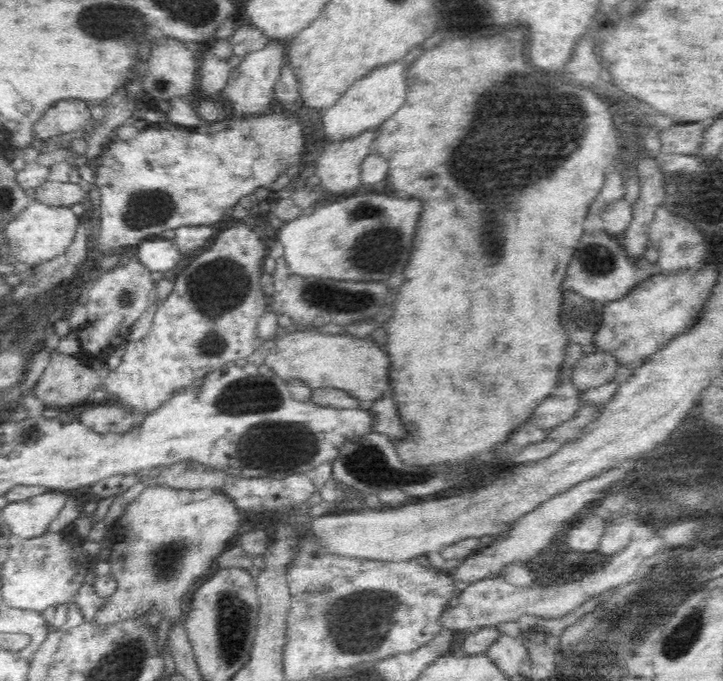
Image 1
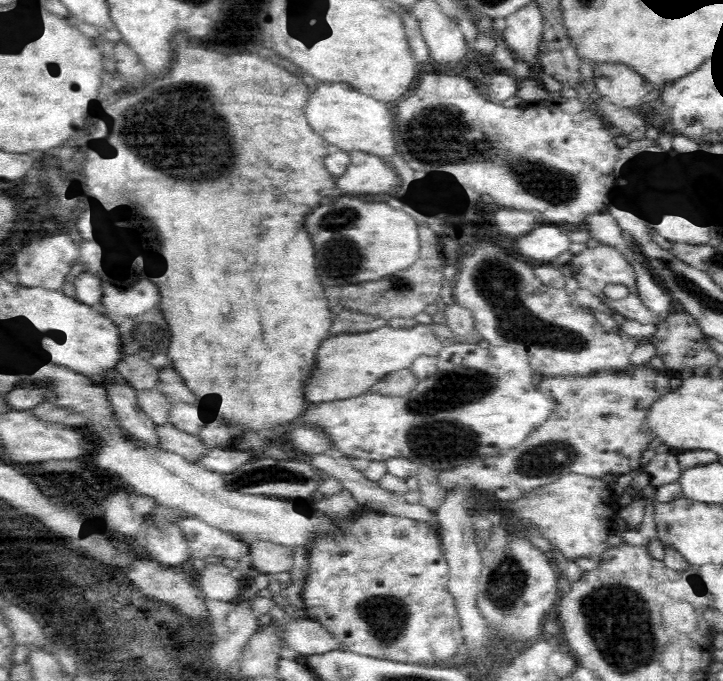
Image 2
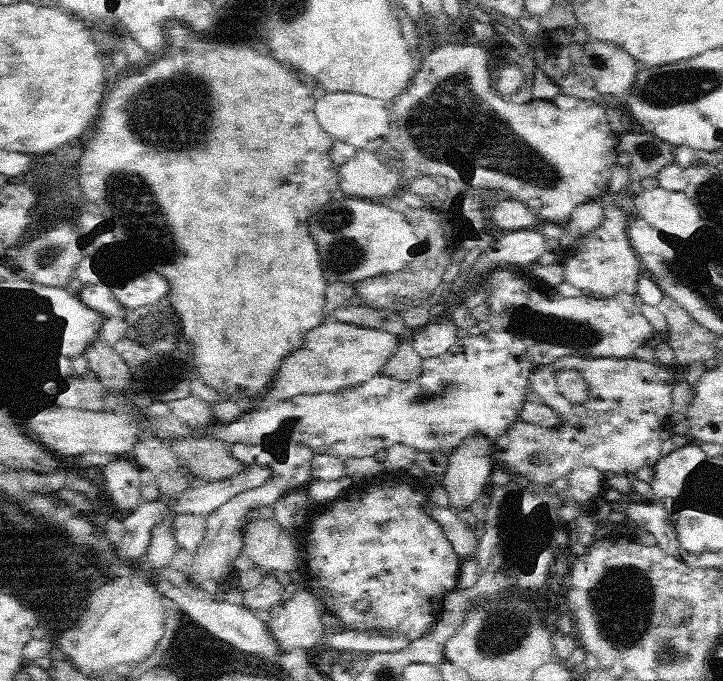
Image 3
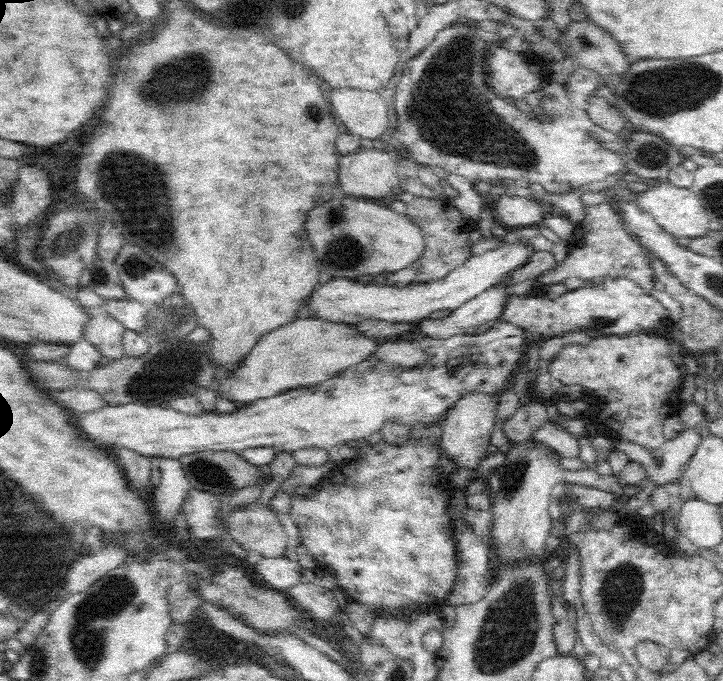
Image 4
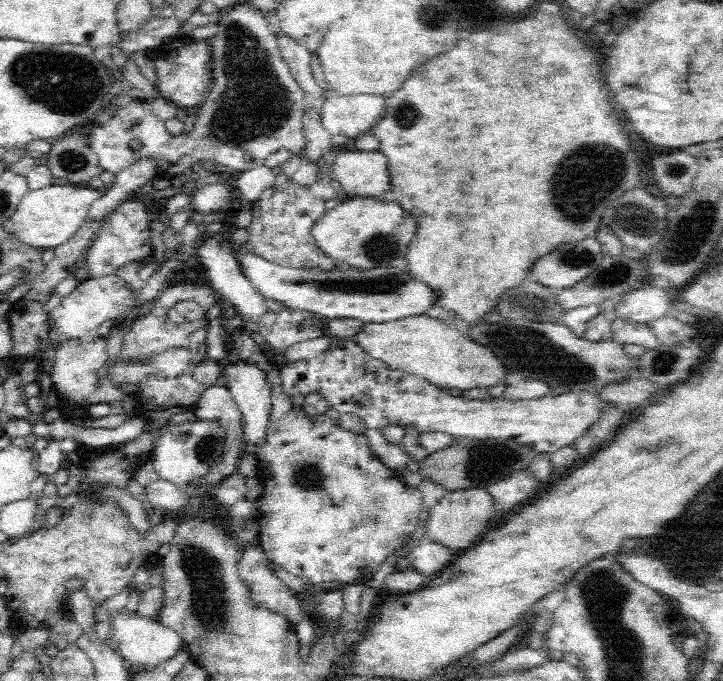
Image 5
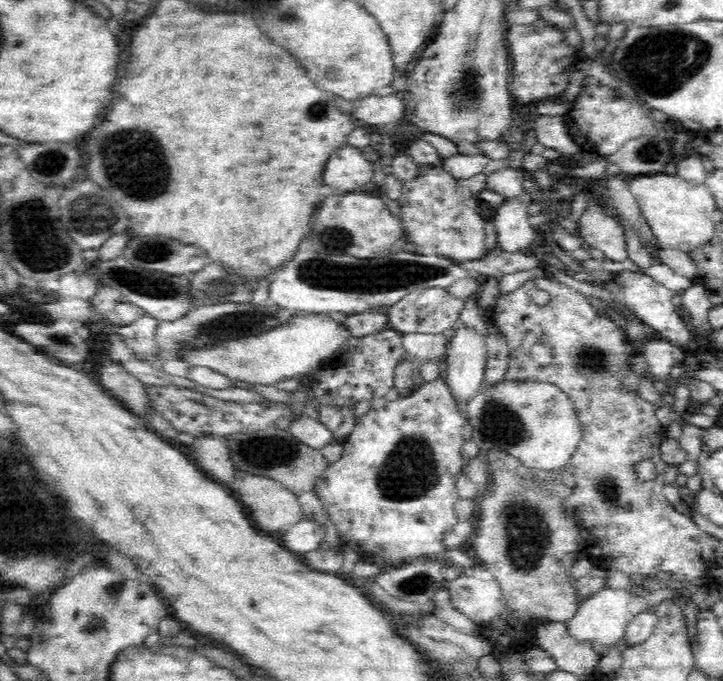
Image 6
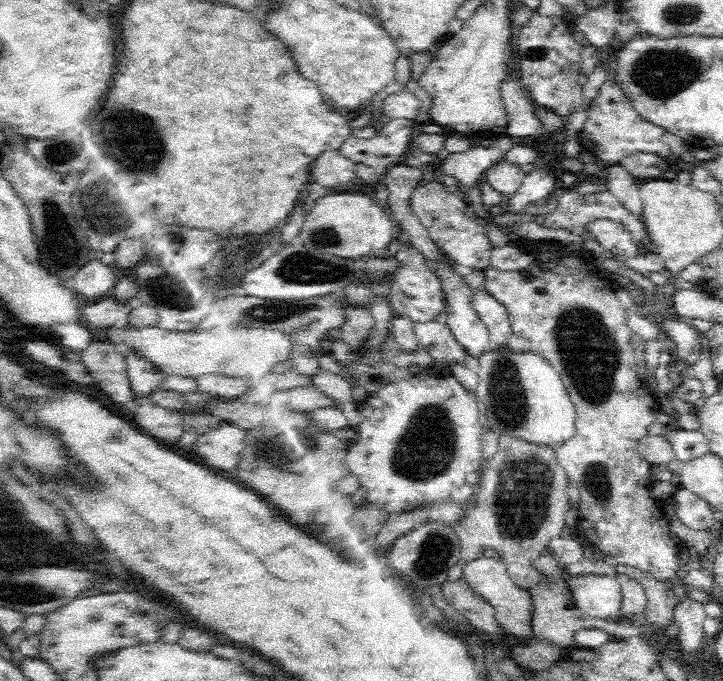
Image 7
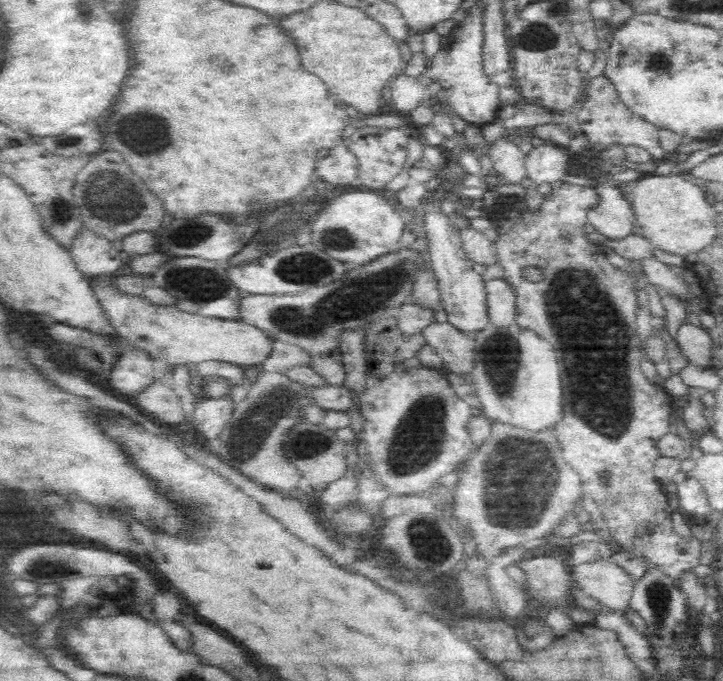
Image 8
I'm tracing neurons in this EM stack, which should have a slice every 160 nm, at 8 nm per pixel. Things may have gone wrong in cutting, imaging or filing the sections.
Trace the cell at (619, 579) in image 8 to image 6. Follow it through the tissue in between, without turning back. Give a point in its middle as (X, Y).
(605, 613)

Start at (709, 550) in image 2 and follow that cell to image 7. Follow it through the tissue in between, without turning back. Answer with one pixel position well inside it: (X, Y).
(692, 512)

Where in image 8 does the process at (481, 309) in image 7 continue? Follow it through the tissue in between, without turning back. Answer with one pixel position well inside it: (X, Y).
(502, 299)

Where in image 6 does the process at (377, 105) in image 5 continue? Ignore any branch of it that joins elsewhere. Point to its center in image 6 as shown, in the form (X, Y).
(374, 110)

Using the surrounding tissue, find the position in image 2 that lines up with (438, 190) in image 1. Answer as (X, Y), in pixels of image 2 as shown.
(277, 208)

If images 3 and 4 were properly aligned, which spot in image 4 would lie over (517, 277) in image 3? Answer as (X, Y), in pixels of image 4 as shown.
(525, 277)

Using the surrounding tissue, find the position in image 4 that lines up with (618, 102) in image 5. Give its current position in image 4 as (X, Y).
(103, 92)

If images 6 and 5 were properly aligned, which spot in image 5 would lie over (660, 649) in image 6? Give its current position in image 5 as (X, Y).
(77, 649)

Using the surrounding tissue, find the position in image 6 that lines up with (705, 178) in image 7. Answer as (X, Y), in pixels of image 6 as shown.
(700, 167)

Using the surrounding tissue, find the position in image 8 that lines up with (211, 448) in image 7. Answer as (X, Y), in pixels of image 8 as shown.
(201, 440)

